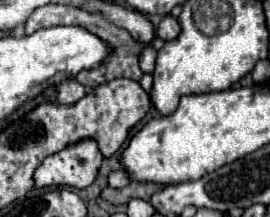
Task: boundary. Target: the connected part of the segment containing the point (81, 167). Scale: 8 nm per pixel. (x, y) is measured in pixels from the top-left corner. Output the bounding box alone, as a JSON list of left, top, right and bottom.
[33,139,103,187]

